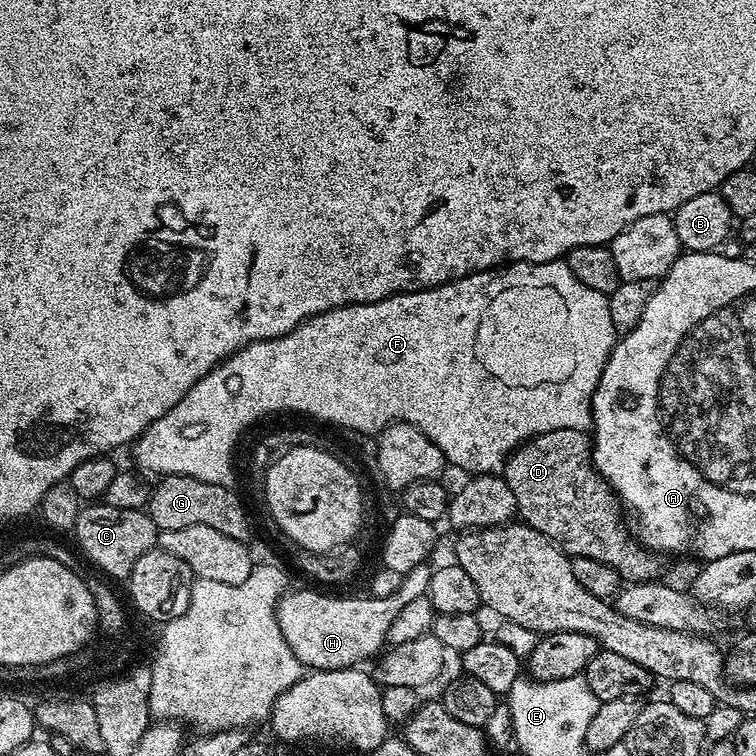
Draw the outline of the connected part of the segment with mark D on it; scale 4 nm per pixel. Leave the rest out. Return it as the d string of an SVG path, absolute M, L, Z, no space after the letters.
M550 430L546 434L527 440L510 453L502 469L504 481L514 493L519 519L550 538L569 557L581 556L606 562L606 566L618 570L621 581L654 580L661 574L659 555L641 546L635 539L628 540L628 532L620 525L622 505L616 491L592 466L592 441L588 432L582 430Z

